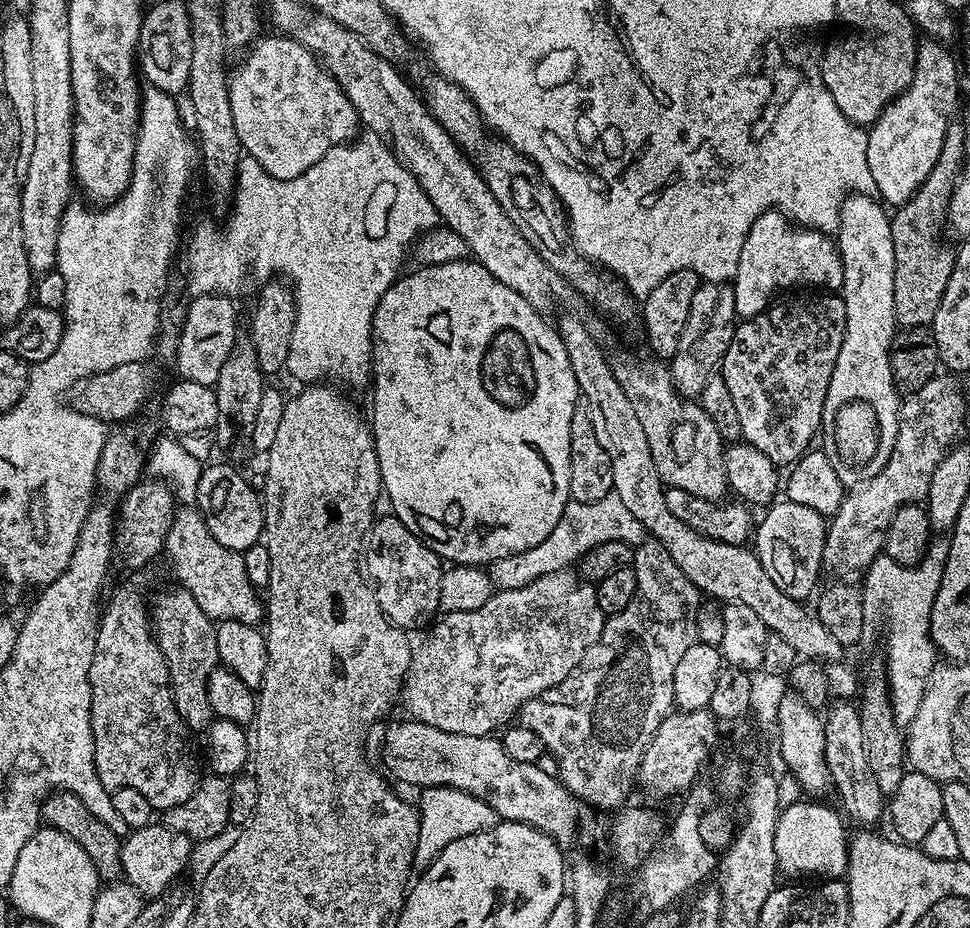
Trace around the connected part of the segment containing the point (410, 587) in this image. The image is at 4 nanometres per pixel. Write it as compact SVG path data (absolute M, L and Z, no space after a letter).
M382 516L364 538L362 568L375 591L378 606L388 619L398 628L413 630L419 624L427 625L440 612L442 561L398 517Z

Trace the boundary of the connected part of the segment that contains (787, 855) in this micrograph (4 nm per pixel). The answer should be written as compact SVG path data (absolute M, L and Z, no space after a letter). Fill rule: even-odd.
M801 798L781 811L774 830L774 854L777 869L788 878L840 878L847 873L849 837L844 836L845 821L835 807L824 803L828 802Z

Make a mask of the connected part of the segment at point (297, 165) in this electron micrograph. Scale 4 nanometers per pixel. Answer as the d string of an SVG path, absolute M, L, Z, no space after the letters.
M283 34L271 35L257 39L247 49L248 57L237 66L236 73L231 73L230 114L234 114L234 130L238 130L241 149L259 162L265 177L293 180L310 170L331 148L349 143L357 135L358 117L350 98L324 69L316 53Z

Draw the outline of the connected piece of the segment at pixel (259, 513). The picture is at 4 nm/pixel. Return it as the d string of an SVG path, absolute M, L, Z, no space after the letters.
M212 464L203 469L198 482L196 499L204 521L214 538L230 550L243 554L248 548L261 543L265 535L264 501L261 493L248 484L247 475L228 464Z

